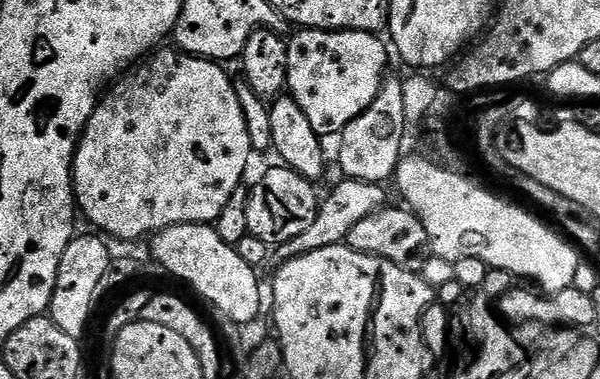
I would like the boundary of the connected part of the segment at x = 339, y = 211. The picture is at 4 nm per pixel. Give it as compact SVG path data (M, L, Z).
M350 178L342 179L342 182L331 191L330 195L323 198L314 224L310 225L306 232L299 234L298 237L281 243L275 248L272 255L273 264L280 266L308 252L316 252L318 249L345 242L351 229L354 229L359 221L369 216L370 213L380 211L387 206L388 199L386 199L384 190L386 189L381 184L358 182Z

